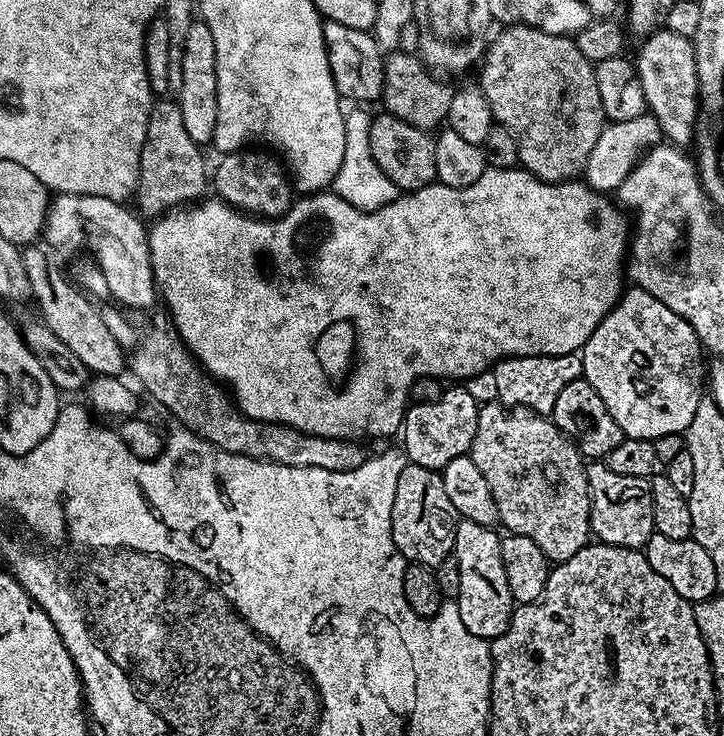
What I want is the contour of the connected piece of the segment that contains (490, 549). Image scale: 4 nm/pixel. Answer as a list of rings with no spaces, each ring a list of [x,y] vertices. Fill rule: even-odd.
[[[461,519],[456,525],[454,538],[454,559],[460,571],[460,585],[454,603],[458,606],[462,626],[466,626],[470,634],[489,642],[508,629],[514,611],[510,582],[506,582],[506,570],[502,566],[501,533],[496,531],[495,527],[487,528],[478,522]]]

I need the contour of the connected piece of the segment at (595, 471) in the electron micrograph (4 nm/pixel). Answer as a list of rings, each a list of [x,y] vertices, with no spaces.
[[[603,462],[587,465],[588,485],[592,509],[590,522],[592,536],[601,544],[613,544],[619,548],[643,549],[644,543],[652,537],[652,490],[648,480],[625,478],[623,474],[614,474]]]

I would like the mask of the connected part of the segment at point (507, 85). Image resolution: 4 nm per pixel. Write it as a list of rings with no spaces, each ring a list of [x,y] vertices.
[[[521,24],[505,27],[501,32],[504,33],[487,45],[479,65],[478,83],[482,94],[486,94],[486,102],[490,102],[493,121],[514,134],[514,142],[518,142],[519,167],[524,171],[551,184],[577,179],[606,123],[594,65],[582,58],[582,50],[578,50],[571,36],[546,34]]]

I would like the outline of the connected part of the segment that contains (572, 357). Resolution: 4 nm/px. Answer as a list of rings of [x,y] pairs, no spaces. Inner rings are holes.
[[[574,352],[557,356],[506,356],[491,371],[498,385],[499,403],[508,408],[529,408],[532,412],[551,414],[563,388],[583,377],[584,358]]]

